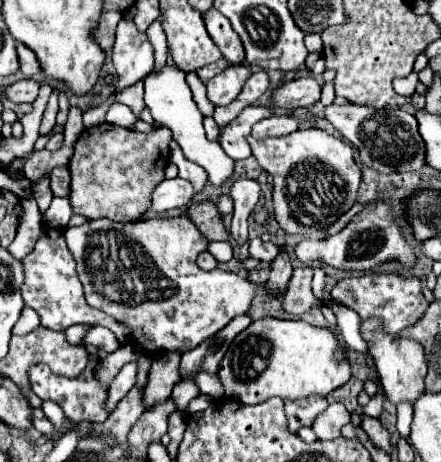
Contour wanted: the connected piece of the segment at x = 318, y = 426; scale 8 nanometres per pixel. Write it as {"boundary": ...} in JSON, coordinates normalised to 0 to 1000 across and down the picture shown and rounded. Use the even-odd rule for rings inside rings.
{"boundary":[[[776,872],[744,877],[739,890],[730,890],[717,911],[707,916],[707,929],[721,950],[762,950],[771,946],[771,929],[794,916],[794,890]]]}

